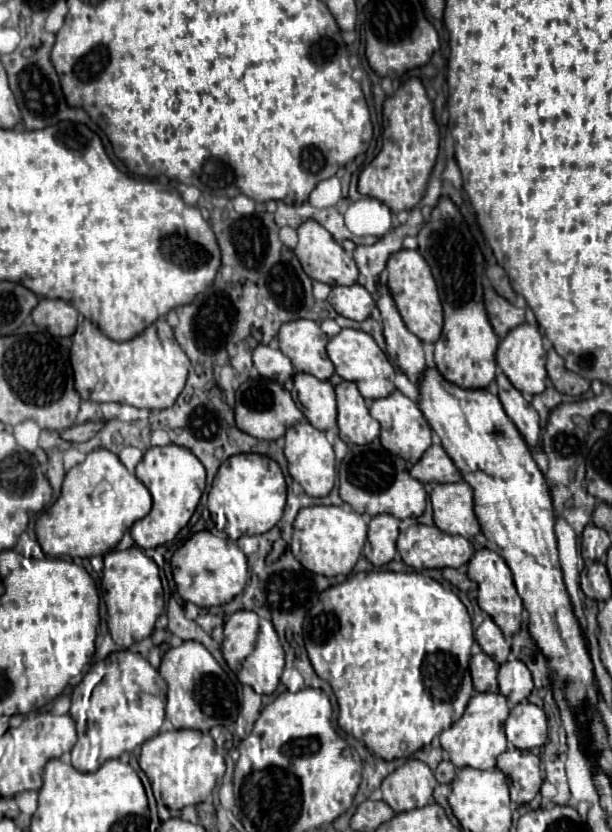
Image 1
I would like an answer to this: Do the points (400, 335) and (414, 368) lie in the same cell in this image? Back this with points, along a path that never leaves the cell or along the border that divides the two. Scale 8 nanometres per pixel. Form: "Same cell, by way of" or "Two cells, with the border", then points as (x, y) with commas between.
Same cell, by way of (409, 351)

